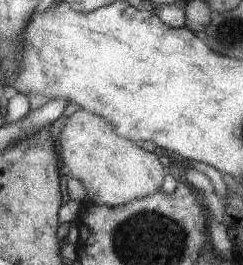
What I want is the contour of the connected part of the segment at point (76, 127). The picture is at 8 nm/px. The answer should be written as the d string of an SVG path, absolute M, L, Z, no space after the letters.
M86 109L69 116L59 138L62 162L71 176L80 180L87 196L84 202L93 205L125 205L160 191L166 178L166 168L154 152L146 152L136 141L118 134L112 123Z

